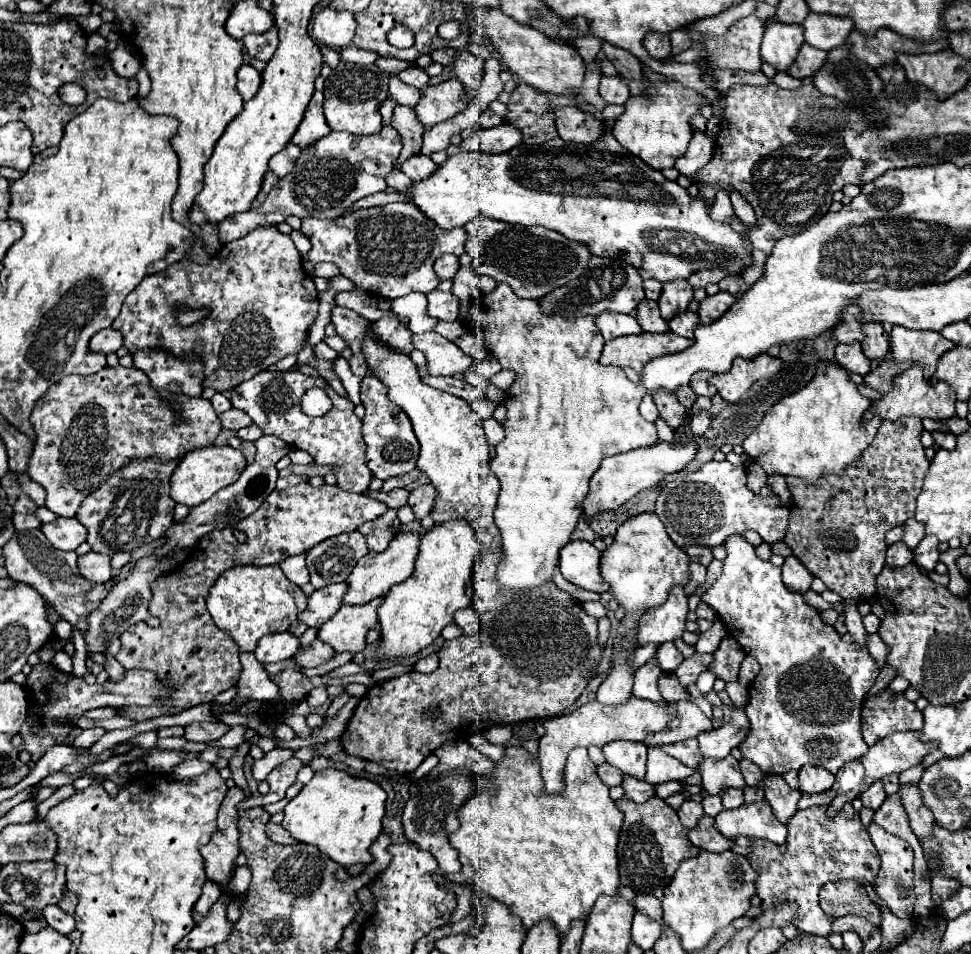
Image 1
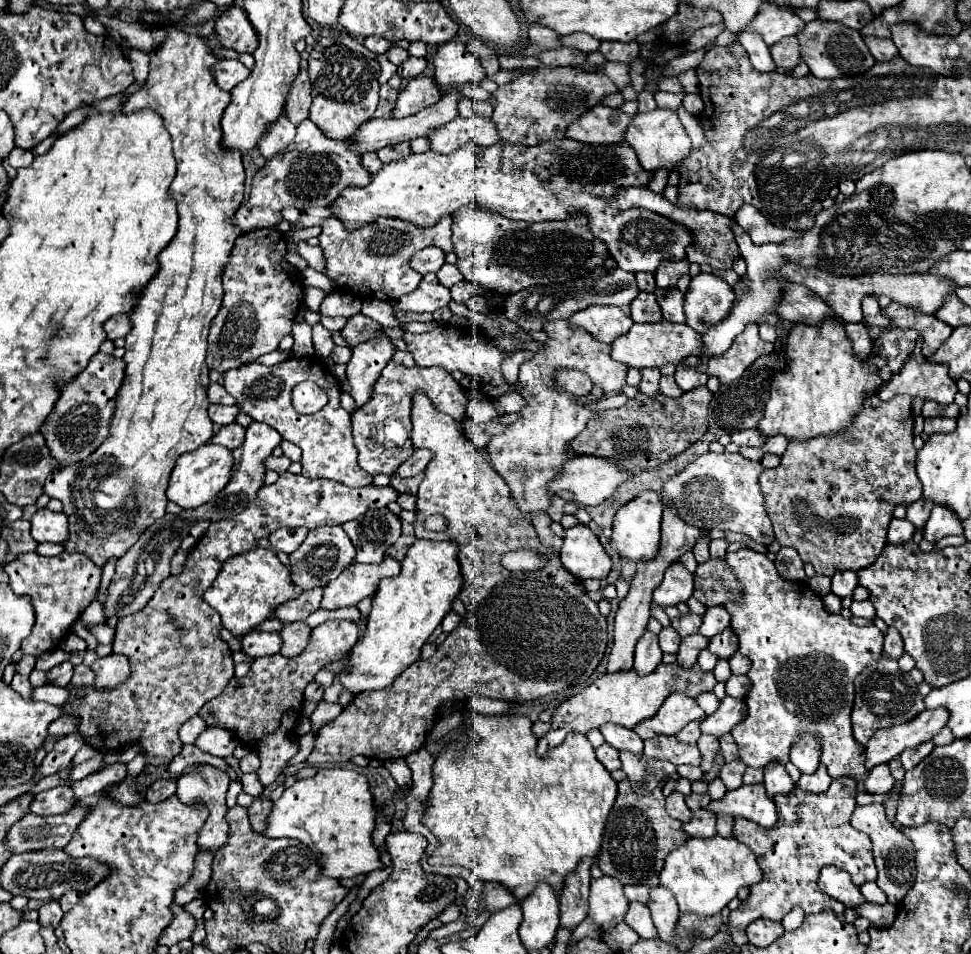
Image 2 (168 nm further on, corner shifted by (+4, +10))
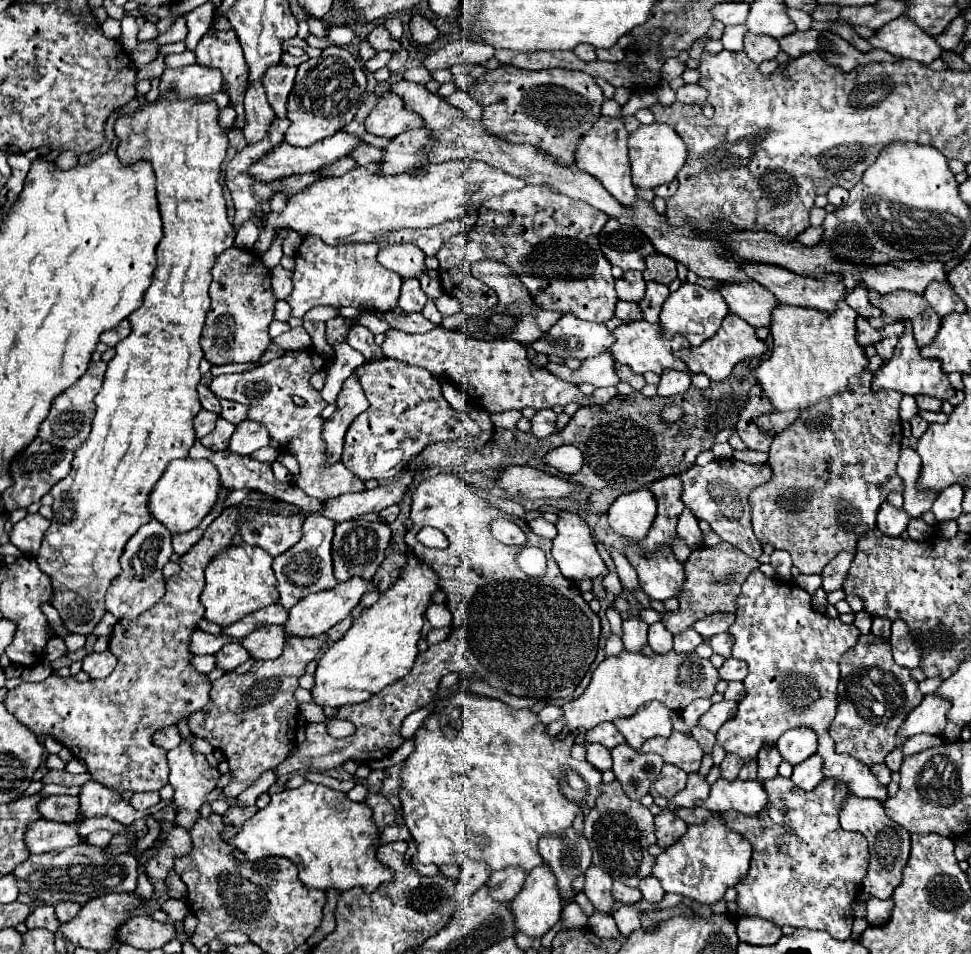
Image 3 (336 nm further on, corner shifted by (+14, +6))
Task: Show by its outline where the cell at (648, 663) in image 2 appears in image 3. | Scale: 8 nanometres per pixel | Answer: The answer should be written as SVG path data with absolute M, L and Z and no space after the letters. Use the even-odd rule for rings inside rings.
M628 617L622 623L622 641L624 649L630 653L642 653L642 647L646 645L648 625L640 617Z

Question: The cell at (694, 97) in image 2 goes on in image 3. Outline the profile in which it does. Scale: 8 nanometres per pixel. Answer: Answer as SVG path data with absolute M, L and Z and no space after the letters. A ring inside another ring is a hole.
M682 85L676 91L676 99L680 103L706 103L706 91L700 85Z

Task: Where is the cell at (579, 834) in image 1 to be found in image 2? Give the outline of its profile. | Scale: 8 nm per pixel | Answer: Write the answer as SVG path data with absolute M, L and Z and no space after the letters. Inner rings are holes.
M474 711L466 719L464 729L466 729L466 733L464 735L454 735L448 741L446 749L434 761L434 771L432 771L434 785L428 793L426 809L420 817L420 821L422 821L422 825L426 825L434 833L434 837L440 841L440 845L428 857L428 863L430 865L462 865L462 867L474 871L482 881L498 881L498 883L506 885L514 893L514 897L518 897L518 899L528 897L540 881L550 883L554 889L560 889L562 883L564 883L564 877L576 869L580 857L584 857L584 855L592 855L594 859L598 857L600 837L602 837L602 831L604 831L604 821L606 821L606 817L608 817L608 813L614 805L614 799L616 799L616 781L610 777L610 773L604 769L604 765L596 759L594 747L590 745L590 741L582 733L570 733L562 745L548 751L546 757L538 757L538 753L536 753L538 739L532 733L532 721L526 715L510 715L510 713L480 715L480 713Z

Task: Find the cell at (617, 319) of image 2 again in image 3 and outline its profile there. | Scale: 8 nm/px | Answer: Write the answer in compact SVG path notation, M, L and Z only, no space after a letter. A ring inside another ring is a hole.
M566 313L550 331L532 343L536 353L556 355L560 359L588 359L598 353L604 353L614 343L614 333L608 331L604 323L582 321Z

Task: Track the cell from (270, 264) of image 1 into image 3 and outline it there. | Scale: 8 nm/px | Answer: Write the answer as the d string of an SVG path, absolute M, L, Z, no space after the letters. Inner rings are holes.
M230 247L218 257L212 277L212 305L206 315L204 335L200 339L204 357L210 361L210 365L258 361L272 341L268 335L268 325L274 319L274 305L278 301L270 287L270 269L262 263L254 249Z

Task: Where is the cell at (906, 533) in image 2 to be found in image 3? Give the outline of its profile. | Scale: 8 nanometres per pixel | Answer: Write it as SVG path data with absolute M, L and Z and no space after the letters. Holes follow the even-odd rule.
M882 503L880 511L878 511L878 529L882 529L882 533L886 533L888 537L900 537L906 531L910 517L904 513L904 509L896 509L888 503Z

